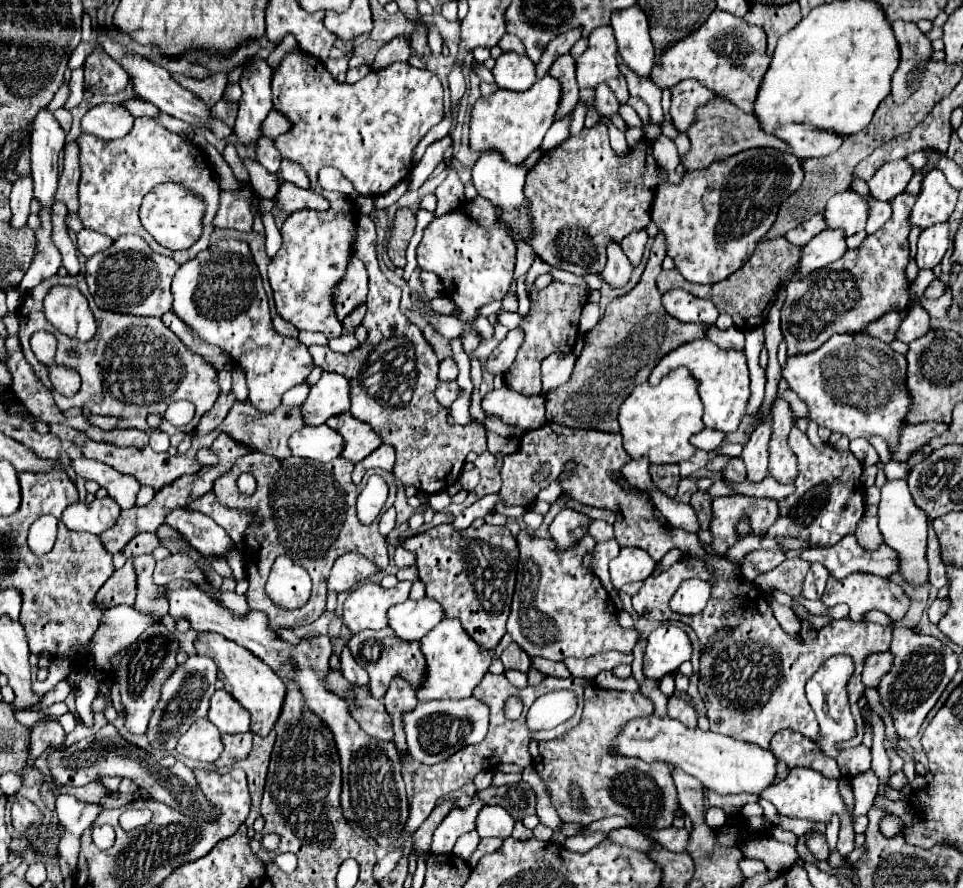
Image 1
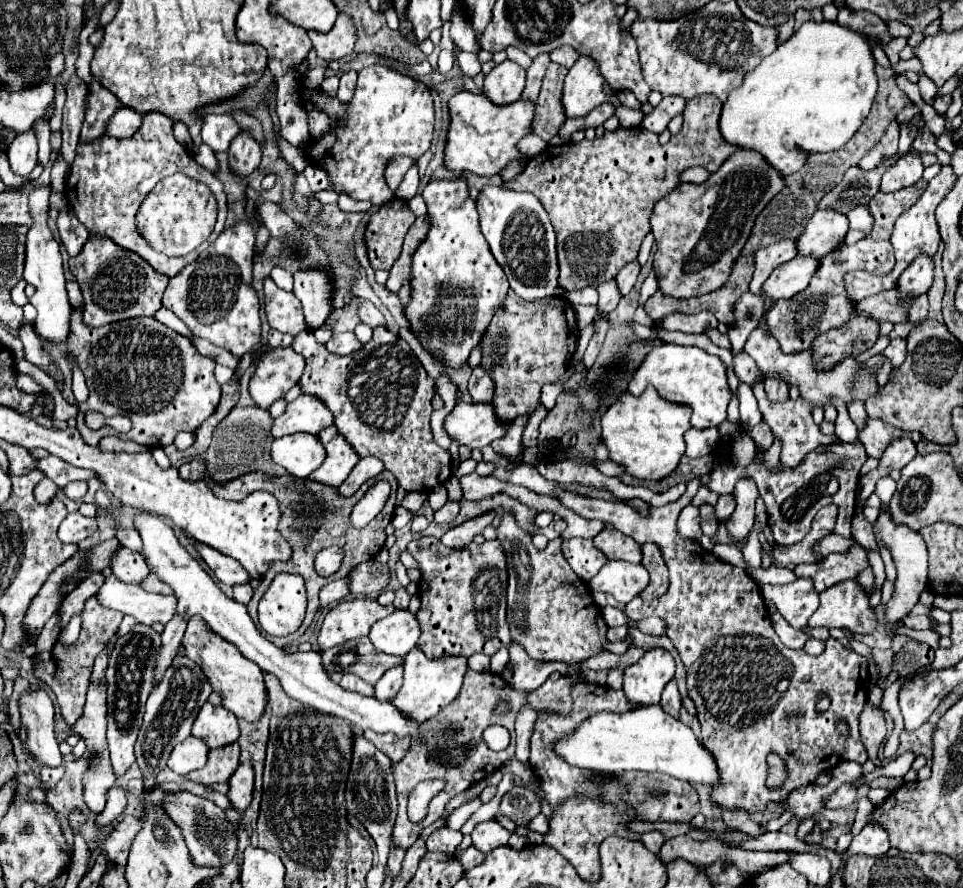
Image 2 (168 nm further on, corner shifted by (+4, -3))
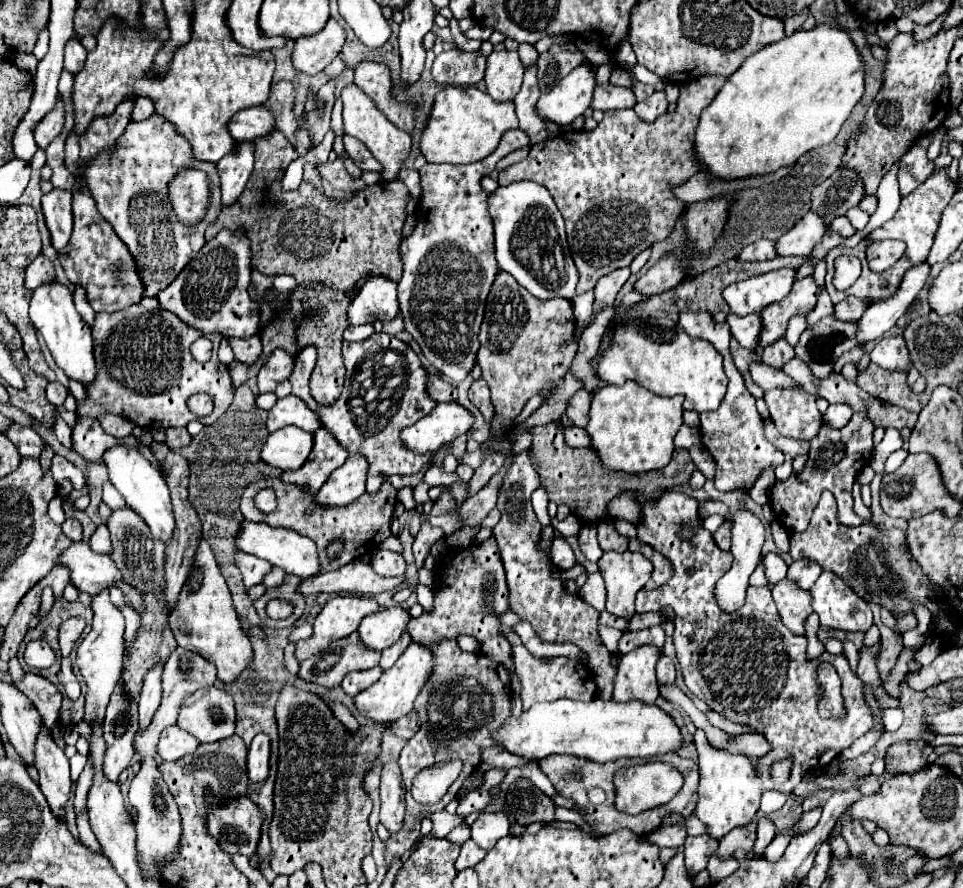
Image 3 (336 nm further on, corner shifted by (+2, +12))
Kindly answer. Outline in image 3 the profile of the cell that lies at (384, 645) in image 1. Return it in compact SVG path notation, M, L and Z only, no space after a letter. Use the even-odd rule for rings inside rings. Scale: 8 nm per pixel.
M359 632L331 642L323 652L301 662L299 676L327 690L341 684L343 676L353 670L369 670L377 666L381 652L363 646Z

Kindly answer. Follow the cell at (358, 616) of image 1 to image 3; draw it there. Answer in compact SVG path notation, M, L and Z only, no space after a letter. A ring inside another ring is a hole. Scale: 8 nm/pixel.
M363 596L329 598L329 602L323 606L319 616L315 618L313 636L297 642L297 650L295 650L297 660L301 662L317 652L323 652L331 644L331 640L337 640L355 632L361 620L367 614L377 610L379 610L379 604L373 598L363 598Z

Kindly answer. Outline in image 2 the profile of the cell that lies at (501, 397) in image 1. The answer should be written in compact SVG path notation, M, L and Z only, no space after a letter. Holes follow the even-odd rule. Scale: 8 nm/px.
M461 401L445 417L443 429L451 441L457 441L469 449L483 449L491 445L491 441L503 437L509 425L497 421L493 405Z

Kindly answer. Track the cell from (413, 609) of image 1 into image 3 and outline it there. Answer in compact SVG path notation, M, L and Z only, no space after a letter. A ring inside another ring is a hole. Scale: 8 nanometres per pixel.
M395 606L365 616L357 632L365 646L375 650L385 650L401 638L401 634L407 630L409 620L411 614L405 608Z

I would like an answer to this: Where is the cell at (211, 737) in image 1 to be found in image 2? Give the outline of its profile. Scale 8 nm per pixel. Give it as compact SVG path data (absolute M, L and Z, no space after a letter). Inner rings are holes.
M187 737L185 741L177 743L167 759L167 767L175 773L191 773L195 769L201 769L207 763L207 745L201 739L195 737Z

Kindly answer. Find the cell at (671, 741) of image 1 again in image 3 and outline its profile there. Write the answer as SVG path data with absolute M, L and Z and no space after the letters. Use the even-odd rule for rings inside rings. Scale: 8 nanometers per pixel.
M595 698L591 702L577 702L577 700L555 700L547 704L533 704L521 718L511 718L499 732L495 732L495 740L501 742L505 750L511 754L519 754L525 758L543 760L549 754L573 754L581 758L589 758L595 762L613 762L619 758L651 758L667 752L677 752L685 746L681 728L677 726L675 718L661 710L657 704L645 704L641 700L629 702L615 702Z

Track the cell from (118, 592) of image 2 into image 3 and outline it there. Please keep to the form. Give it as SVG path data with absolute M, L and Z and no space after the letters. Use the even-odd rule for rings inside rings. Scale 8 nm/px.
M83 542L71 544L71 548L59 558L59 564L71 570L71 584L75 584L81 592L87 592L91 596L109 590L113 582L121 580L111 556L95 554Z

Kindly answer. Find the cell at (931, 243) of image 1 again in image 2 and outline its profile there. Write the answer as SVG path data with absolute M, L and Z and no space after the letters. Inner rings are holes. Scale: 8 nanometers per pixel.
M919 255L899 277L899 301L917 299L933 285L933 259Z

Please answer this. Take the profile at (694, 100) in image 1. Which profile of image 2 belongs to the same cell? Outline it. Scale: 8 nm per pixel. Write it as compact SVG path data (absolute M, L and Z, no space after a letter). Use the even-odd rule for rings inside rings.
M675 95L663 97L663 101L657 107L653 107L653 111L649 115L643 117L641 127L645 127L647 131L653 131L653 133L661 133L661 131L665 131L667 123L677 113L683 113L683 107L685 107L685 99L683 97L675 97Z

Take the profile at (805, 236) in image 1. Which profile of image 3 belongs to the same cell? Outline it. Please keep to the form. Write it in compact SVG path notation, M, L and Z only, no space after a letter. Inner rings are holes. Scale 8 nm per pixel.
M761 238L753 244L749 244L741 254L739 260L773 260L777 256L777 248L775 248L775 240L767 240Z

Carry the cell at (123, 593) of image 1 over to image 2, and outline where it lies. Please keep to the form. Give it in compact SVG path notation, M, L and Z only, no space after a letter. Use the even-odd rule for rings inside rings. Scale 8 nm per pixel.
M89 597L87 603L85 603L85 609L81 613L83 617L83 627L81 627L79 639L67 647L67 657L63 661L57 661L55 667L59 669L45 669L45 667L37 667L33 669L33 675L43 681L45 685L49 685L57 697L57 703L59 703L59 709L61 709L61 715L63 719L73 725L81 711L83 711L83 705L85 705L85 691L87 691L87 683L93 669L94 661L103 651L103 647L106 646L107 641L113 637L113 633L119 629L119 623L123 619L123 615L119 611L113 611L113 609L105 609L97 603L95 597Z

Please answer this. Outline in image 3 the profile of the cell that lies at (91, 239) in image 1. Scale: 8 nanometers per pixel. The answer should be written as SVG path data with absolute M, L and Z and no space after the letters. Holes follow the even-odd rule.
M53 190L43 196L43 214L47 228L51 232L51 242L57 250L61 250L73 232L73 194L69 190Z

